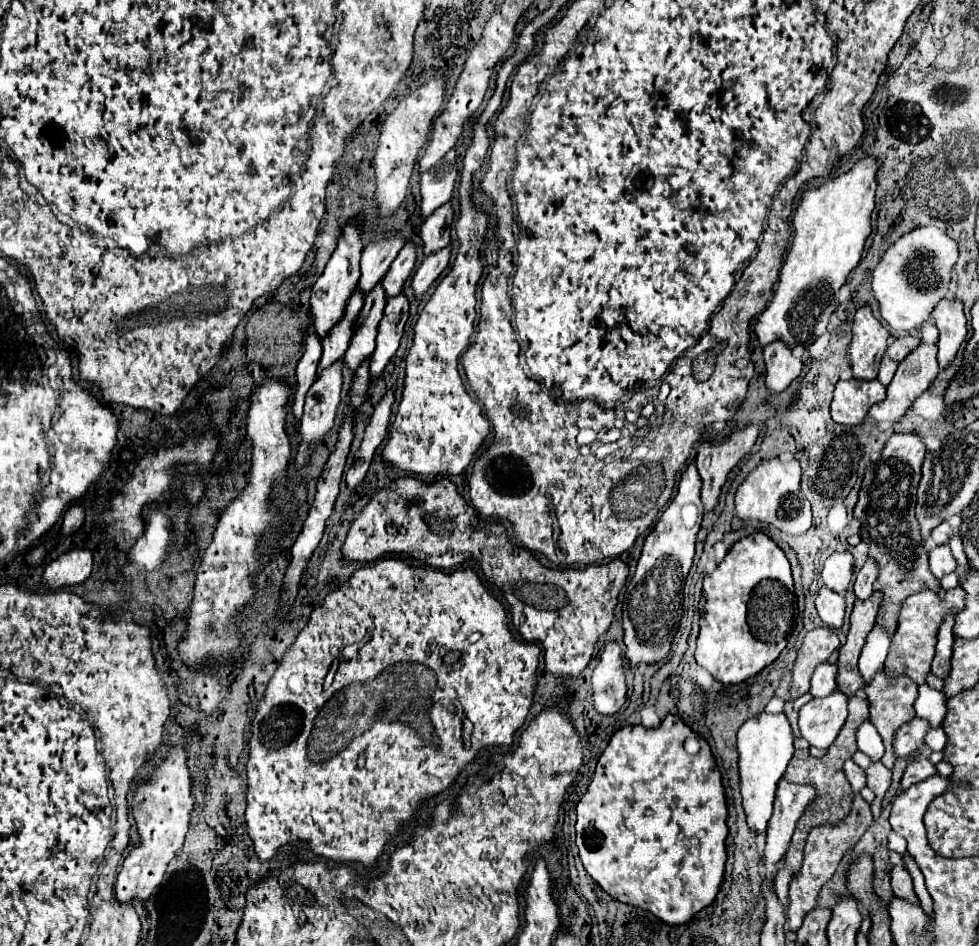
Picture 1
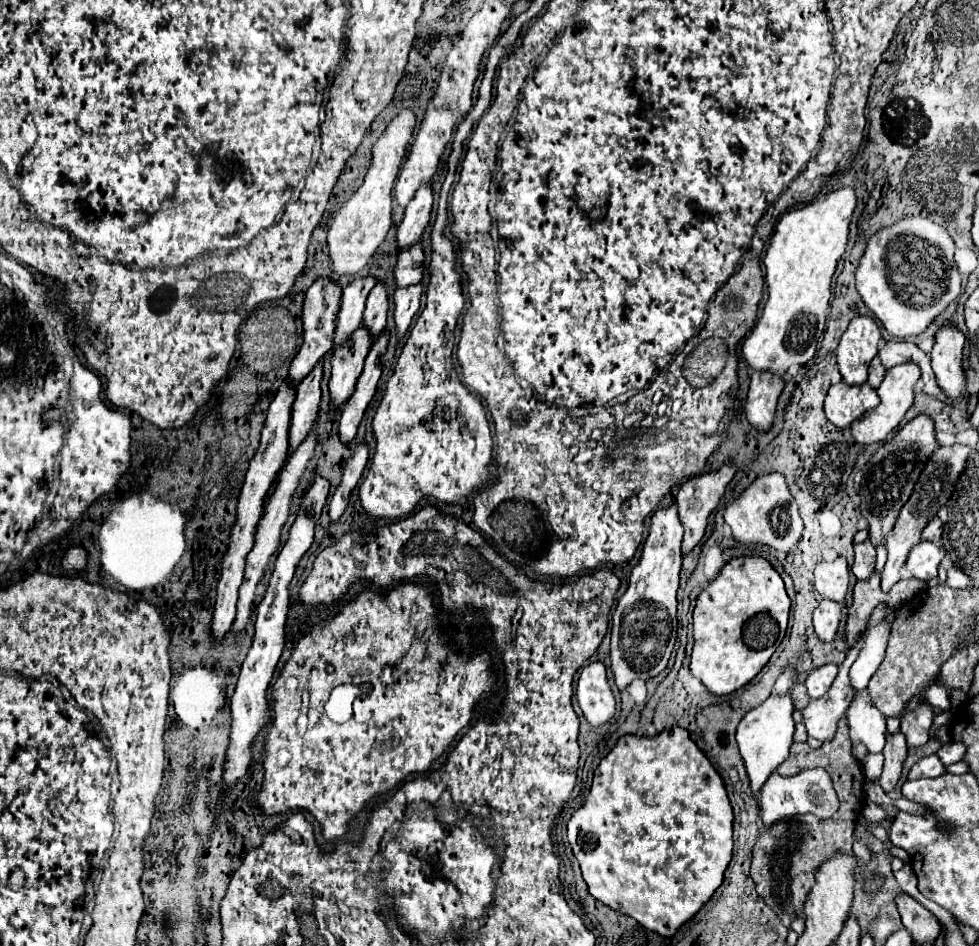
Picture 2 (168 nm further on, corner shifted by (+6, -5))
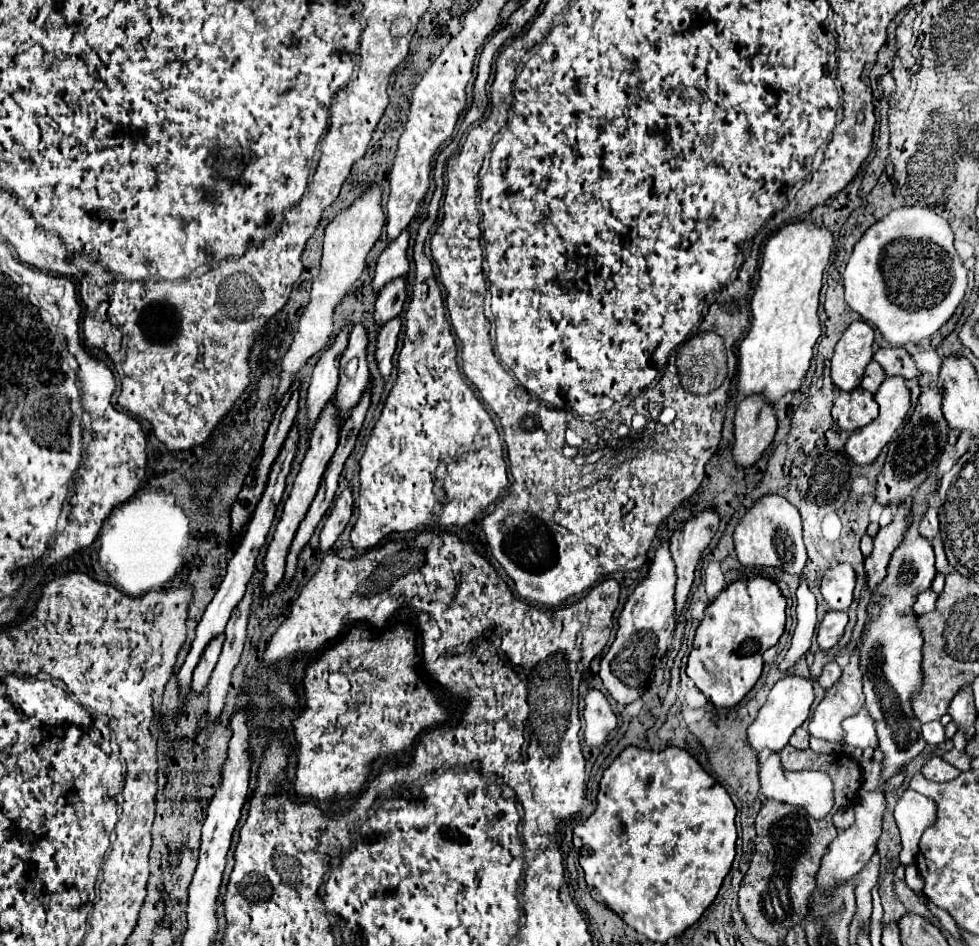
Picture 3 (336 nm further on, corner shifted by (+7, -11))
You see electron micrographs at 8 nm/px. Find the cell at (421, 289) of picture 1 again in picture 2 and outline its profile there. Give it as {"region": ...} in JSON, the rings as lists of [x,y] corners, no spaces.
{"region":[[[410,285],[410,287],[402,287],[394,293],[394,319],[396,319],[396,331],[398,331],[398,339],[404,337],[406,329],[412,323],[412,317],[416,315],[418,307],[420,307],[420,295],[422,295],[422,285]]]}

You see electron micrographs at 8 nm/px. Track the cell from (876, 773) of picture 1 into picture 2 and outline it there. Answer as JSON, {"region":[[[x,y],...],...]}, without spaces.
{"region":[[[869,752],[866,761],[862,763],[862,771],[868,781],[880,779],[880,775],[882,775],[882,755],[880,753],[878,755],[872,755]]]}

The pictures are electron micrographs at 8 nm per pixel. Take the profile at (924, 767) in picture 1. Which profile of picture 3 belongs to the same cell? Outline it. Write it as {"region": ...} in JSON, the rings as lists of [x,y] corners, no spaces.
{"region":[[[933,757],[931,761],[927,761],[921,769],[921,773],[929,779],[929,781],[951,781],[955,779],[961,771],[955,769],[953,765],[945,763],[941,757]]]}

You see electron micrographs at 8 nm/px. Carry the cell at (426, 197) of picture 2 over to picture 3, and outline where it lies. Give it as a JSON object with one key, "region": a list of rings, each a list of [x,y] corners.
{"region":[[[403,231],[403,235],[399,235],[395,243],[389,243],[389,247],[381,253],[381,257],[377,259],[377,267],[371,283],[373,293],[379,293],[393,279],[407,275],[409,271],[407,245],[409,245],[409,231]]]}

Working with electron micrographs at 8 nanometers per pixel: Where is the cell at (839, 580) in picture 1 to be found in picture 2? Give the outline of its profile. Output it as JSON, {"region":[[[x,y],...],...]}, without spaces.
{"region":[[[844,557],[822,561],[814,569],[814,589],[824,597],[842,603],[848,591],[848,563]]]}

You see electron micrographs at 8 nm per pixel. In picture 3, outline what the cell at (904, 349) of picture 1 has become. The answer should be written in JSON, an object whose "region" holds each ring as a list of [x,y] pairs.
{"region":[[[877,349],[873,359],[883,367],[883,371],[889,377],[903,377],[903,379],[915,379],[919,377],[919,369],[915,367],[913,357],[905,349]]]}

